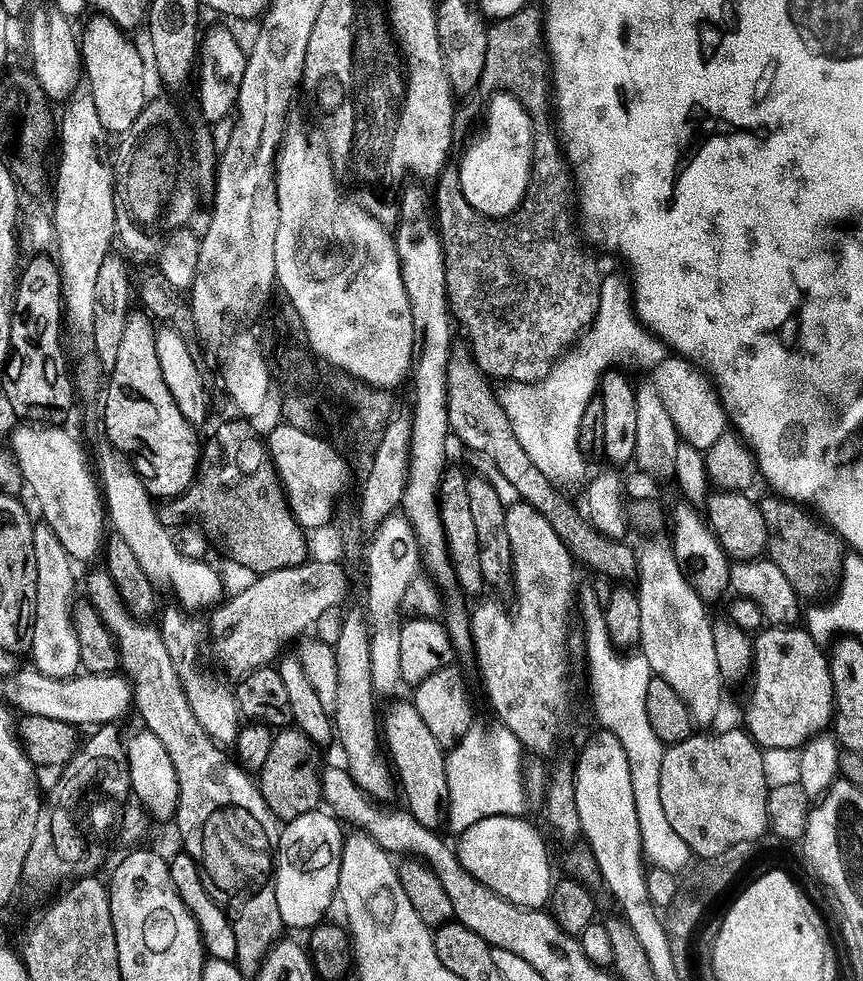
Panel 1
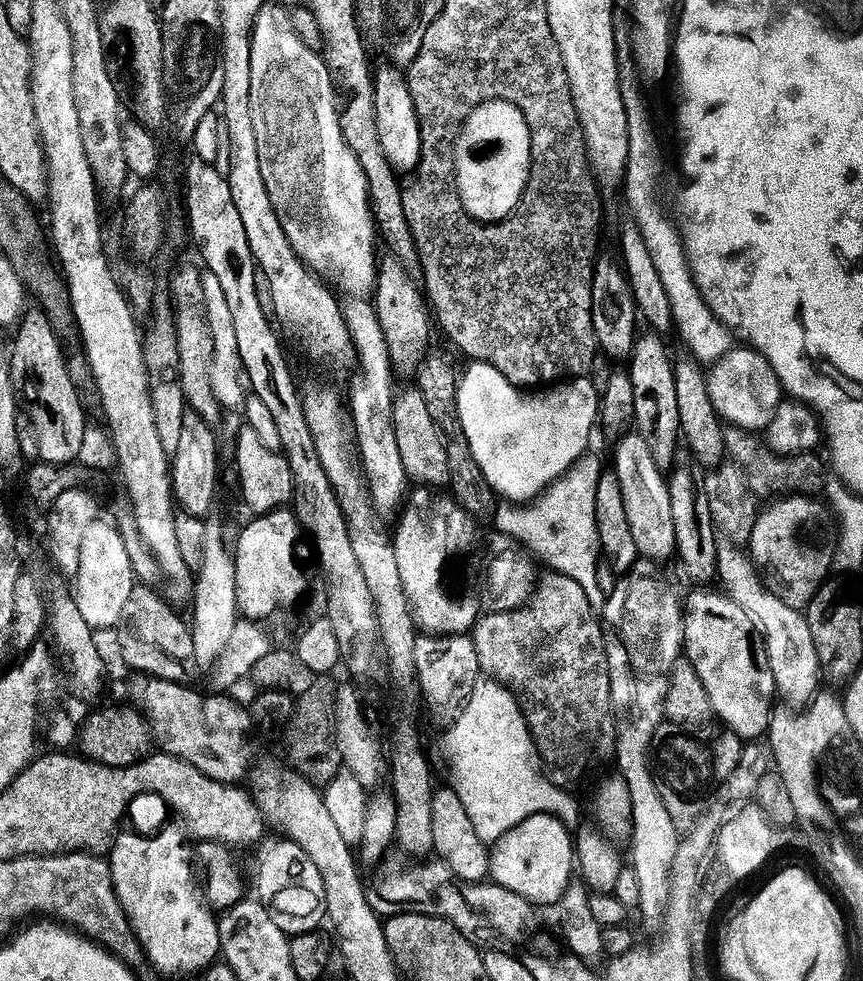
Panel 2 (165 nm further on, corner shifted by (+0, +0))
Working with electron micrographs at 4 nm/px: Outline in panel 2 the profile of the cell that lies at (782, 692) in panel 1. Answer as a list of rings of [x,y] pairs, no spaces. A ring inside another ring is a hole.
[[[689,591],[686,596],[683,655],[698,670],[698,678],[710,694],[710,706],[716,711],[715,719],[741,741],[759,741],[769,735],[772,703],[777,702],[778,695],[774,674],[768,668],[767,650],[758,639],[754,620],[721,591],[692,591],[696,592]]]

